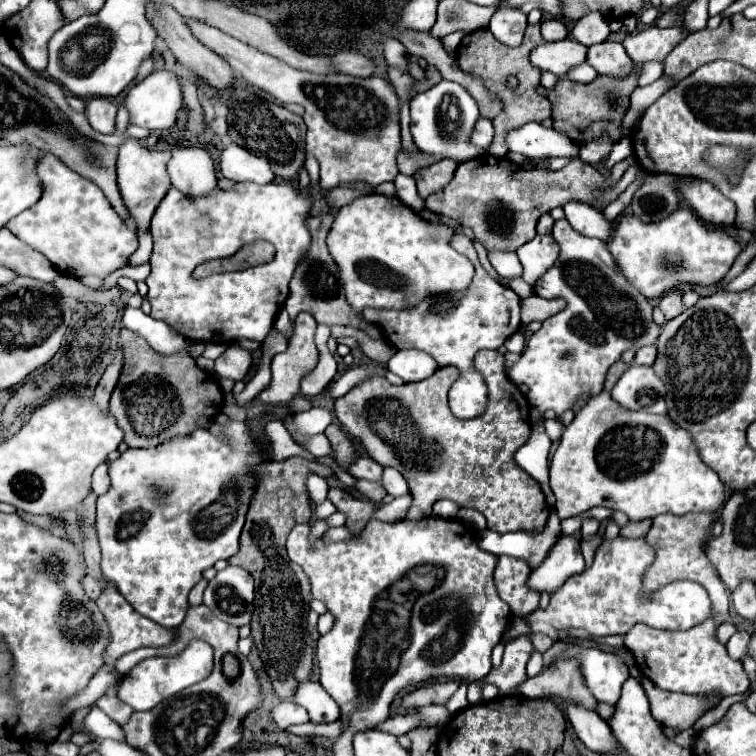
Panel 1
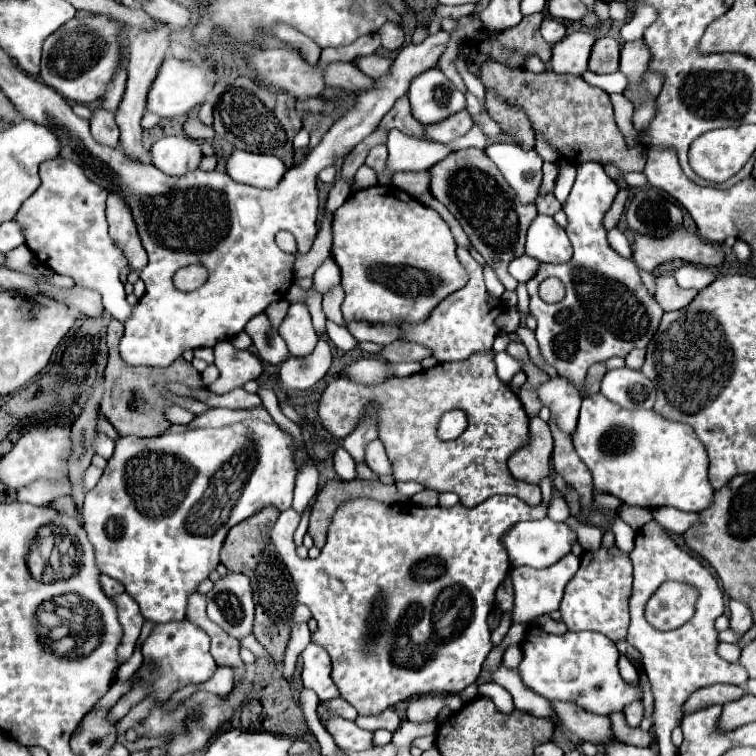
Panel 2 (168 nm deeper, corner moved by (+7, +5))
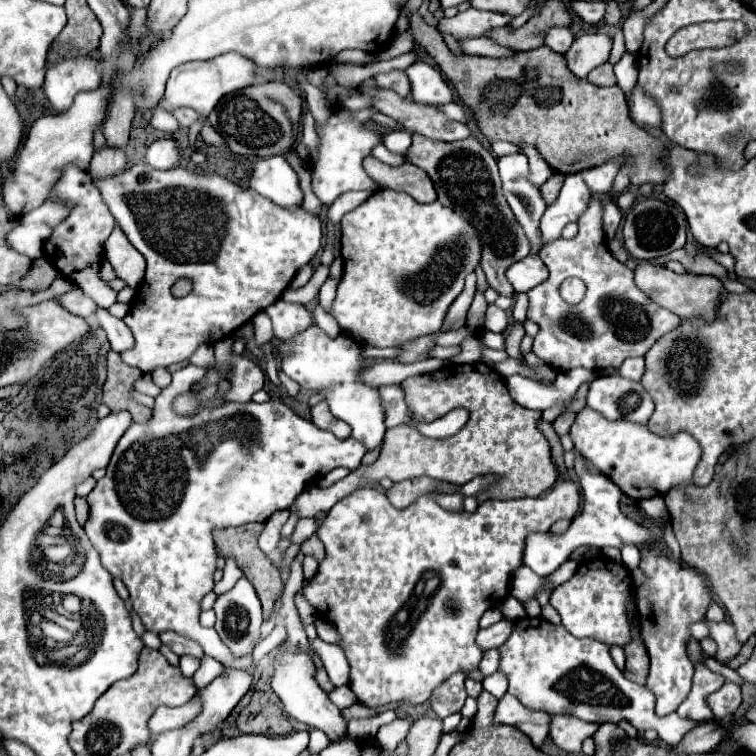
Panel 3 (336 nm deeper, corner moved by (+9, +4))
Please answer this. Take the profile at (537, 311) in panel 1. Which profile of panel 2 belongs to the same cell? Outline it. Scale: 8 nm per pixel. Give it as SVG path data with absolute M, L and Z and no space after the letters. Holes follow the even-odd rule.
M545 279L541 283L541 287L539 287L539 295L541 295L541 299L545 303L557 303L557 301L563 299L565 289L563 289L561 281L557 281L557 279Z

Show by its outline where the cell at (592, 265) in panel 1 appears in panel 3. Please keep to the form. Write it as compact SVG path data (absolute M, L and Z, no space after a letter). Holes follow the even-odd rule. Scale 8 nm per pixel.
M591 192L587 210L579 218L579 232L577 232L575 238L571 238L571 240L561 238L559 242L551 242L551 244L541 248L539 258L549 268L549 278L543 284L539 284L539 286L535 286L533 290L527 292L527 296L529 296L527 318L533 320L535 324L539 324L539 332L533 340L535 354L545 364L557 366L559 370L573 370L577 366L587 368L587 370L595 370L597 364L615 364L615 368L619 368L625 358L643 356L655 344L657 338L661 338L663 334L667 334L667 330L673 330L679 324L679 316L675 316L669 310L651 302L651 298L635 286L633 270L629 270L625 264L615 260L611 256L611 252L607 250L607 240L605 240L605 232L603 232L605 196L607 194ZM571 276L581 278L587 286L585 298L575 306L567 304L559 294L561 282L565 278L571 278Z

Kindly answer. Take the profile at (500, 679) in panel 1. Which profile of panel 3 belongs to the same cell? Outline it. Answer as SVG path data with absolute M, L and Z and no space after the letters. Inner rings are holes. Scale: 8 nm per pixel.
M553 714L551 716L551 730L549 736L553 738L553 742L567 752L579 754L581 752L581 742L585 738L589 738L599 724L589 724L583 722L575 716L569 714Z

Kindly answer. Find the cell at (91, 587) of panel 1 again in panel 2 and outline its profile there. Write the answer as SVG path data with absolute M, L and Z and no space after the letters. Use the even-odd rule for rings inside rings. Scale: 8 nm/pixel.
M101 577L101 585L103 585L103 591L109 595L109 597L115 597L115 595L119 595L119 593L123 593L125 591L125 587L117 581L117 579L111 579L111 577Z

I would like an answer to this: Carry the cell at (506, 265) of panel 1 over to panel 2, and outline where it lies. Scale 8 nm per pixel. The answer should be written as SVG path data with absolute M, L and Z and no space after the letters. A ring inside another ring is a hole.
M523 255L509 263L509 273L519 283L527 283L537 273L537 269L539 269L539 261L533 261L533 257L529 257L529 255Z

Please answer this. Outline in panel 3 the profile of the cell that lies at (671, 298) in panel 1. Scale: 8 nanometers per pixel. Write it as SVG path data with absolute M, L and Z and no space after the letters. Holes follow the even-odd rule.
M641 262L635 270L635 284L659 306L667 308L669 312L689 318L689 316L705 316L713 318L717 312L719 294L723 290L721 282L715 276L695 276L695 274L675 274L665 266L653 266L649 262Z

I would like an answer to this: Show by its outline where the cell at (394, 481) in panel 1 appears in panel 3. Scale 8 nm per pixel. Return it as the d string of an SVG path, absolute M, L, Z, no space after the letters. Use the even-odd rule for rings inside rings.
M309 326L309 330L301 332L291 342L283 342L279 346L279 354L287 354L287 358L281 362L281 370L289 378L293 378L307 390L327 392L325 400L329 402L331 414L351 426L353 430L351 436L363 442L367 452L375 450L381 444L383 434L387 430L383 426L383 406L379 402L379 392L357 380L359 372L363 370L359 342L345 334L329 338L319 326Z

